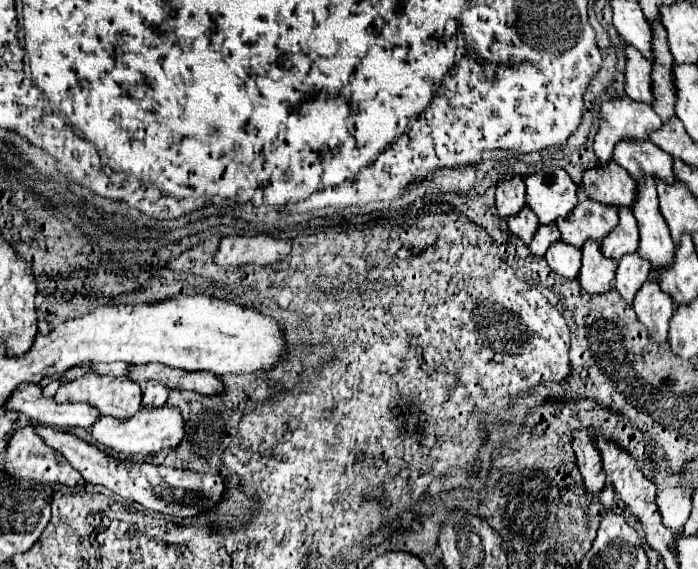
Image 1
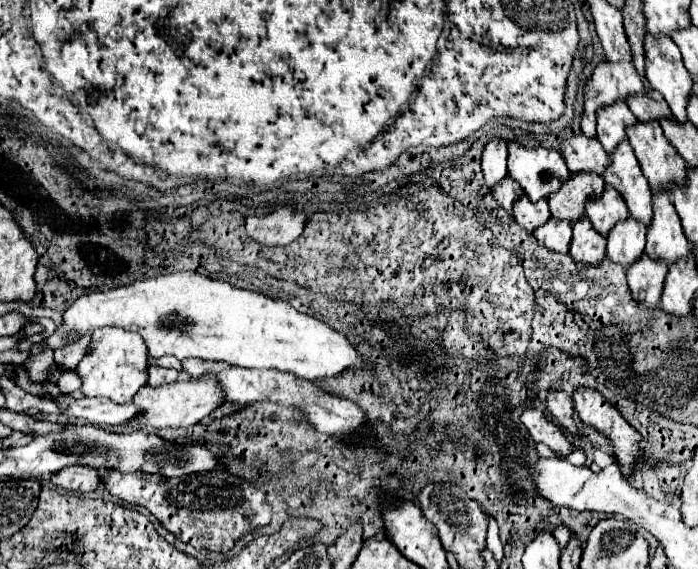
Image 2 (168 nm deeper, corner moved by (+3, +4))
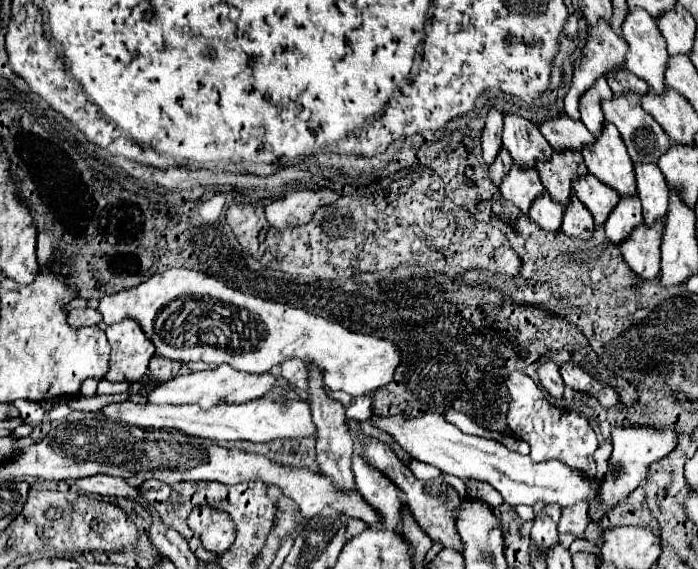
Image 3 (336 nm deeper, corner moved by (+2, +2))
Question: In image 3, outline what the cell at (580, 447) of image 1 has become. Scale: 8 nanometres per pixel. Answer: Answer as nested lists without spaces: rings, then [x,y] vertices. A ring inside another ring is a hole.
[[[556,363],[540,365],[538,377],[540,377],[542,387],[550,393],[550,397],[554,397],[554,399],[562,399],[564,397],[564,381],[562,381],[562,377],[558,373]]]

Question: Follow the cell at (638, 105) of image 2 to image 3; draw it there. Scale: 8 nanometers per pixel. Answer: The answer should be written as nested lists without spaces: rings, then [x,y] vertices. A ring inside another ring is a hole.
[[[620,69],[620,71],[614,71],[612,75],[608,75],[606,77],[606,81],[608,81],[608,85],[610,85],[610,89],[614,91],[614,95],[626,95],[626,93],[636,93],[636,95],[646,95],[648,93],[648,85],[640,79],[640,77],[636,77],[636,75],[632,75],[630,71],[626,71],[626,69]]]

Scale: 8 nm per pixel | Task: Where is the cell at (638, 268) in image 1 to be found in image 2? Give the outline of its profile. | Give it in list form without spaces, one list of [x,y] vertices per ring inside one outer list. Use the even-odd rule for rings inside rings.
[[[631,215],[619,221],[617,225],[611,227],[607,235],[607,257],[611,257],[611,261],[623,267],[631,265],[631,261],[635,261],[635,257],[643,253],[645,233],[647,225],[633,219]]]

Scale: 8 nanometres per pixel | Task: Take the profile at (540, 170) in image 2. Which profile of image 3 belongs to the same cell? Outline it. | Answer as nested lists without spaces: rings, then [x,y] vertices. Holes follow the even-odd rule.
[[[504,115],[502,141],[520,167],[536,167],[536,161],[546,161],[552,155],[552,147],[540,129],[518,115]]]

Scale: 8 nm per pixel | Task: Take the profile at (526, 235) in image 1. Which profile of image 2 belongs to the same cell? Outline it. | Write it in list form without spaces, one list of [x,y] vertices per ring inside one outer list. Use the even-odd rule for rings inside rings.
[[[507,175],[507,179],[499,181],[497,187],[491,189],[491,193],[497,199],[497,203],[511,215],[511,205],[515,203],[515,197],[523,195],[523,189],[515,179],[511,179],[511,175]]]

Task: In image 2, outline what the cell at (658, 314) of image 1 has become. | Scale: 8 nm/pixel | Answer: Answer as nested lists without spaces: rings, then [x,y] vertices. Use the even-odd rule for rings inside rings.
[[[647,253],[631,263],[627,267],[627,281],[635,301],[639,301],[647,309],[657,309],[665,275],[667,263],[663,259],[653,259]]]

